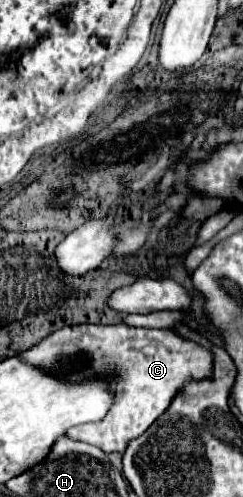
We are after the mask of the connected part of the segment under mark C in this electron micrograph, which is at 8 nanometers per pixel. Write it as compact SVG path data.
M123 323L63 327L17 357L59 379L81 383L99 377L107 383L115 399L107 415L97 423L77 425L65 433L69 439L95 445L107 455L123 453L129 439L143 435L187 381L209 377L213 365L213 355L205 347L181 339L171 329L143 329Z

